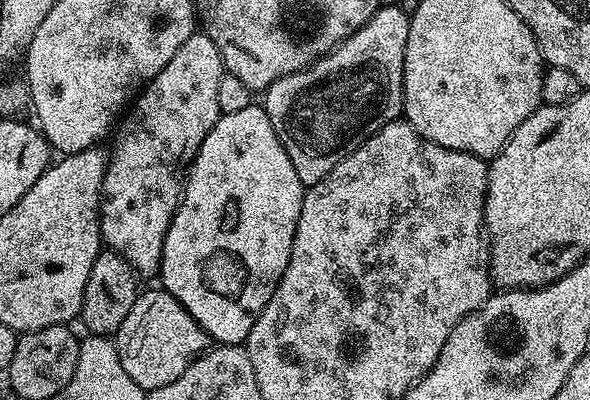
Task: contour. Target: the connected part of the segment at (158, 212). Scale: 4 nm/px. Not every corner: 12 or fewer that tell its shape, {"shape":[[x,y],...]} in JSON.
{"shape":[[192,33],[109,149],[99,231],[159,272],[179,164],[219,122],[217,43]]}

